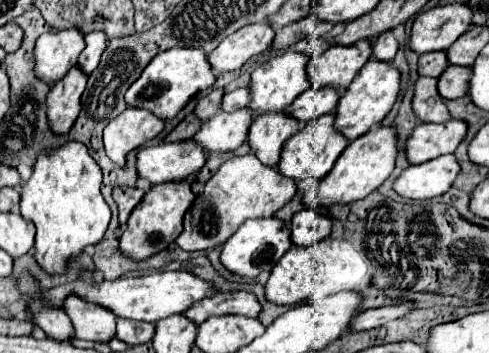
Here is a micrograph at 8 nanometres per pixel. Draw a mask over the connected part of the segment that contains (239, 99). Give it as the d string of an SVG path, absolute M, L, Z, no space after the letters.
M244 87L244 89L236 89L228 95L222 97L222 103L220 103L220 111L236 111L236 109L242 109L246 107L250 101L250 89Z

